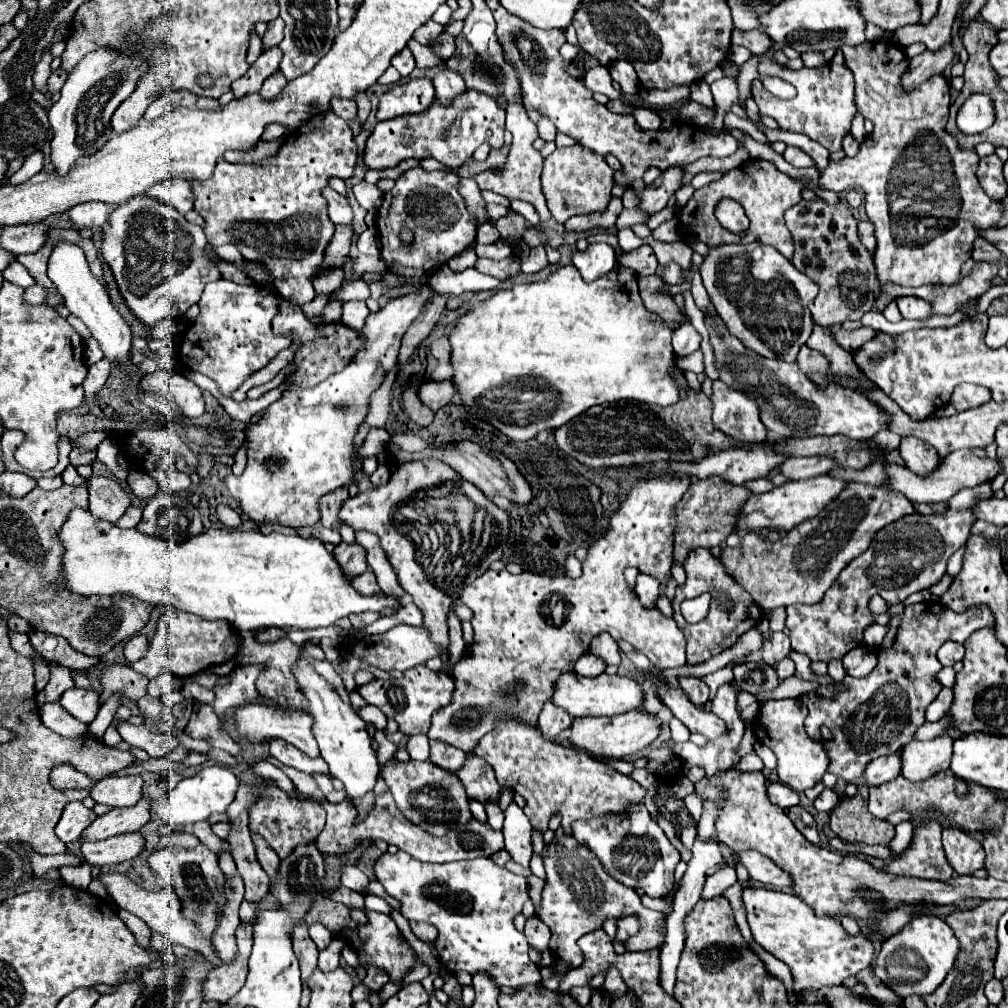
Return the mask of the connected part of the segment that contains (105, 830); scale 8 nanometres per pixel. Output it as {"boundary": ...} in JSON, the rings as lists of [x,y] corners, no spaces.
{"boundary":[[[142,797],[138,805],[114,807],[106,815],[96,817],[96,821],[84,831],[82,841],[102,841],[118,833],[138,831],[150,819],[150,799]]]}

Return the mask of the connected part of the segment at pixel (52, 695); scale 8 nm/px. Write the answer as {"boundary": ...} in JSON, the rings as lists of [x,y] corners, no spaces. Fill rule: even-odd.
{"boundary":[[[52,663],[50,671],[52,671],[52,675],[50,675],[50,681],[44,689],[44,695],[46,695],[46,703],[58,703],[62,693],[74,687],[74,679],[70,675],[70,669],[66,669],[58,663]]]}

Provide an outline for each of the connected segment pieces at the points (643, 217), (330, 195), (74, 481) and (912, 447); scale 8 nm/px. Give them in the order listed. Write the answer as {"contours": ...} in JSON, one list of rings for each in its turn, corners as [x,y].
{"contours":[[[[622,209],[622,213],[616,220],[617,228],[632,227],[636,224],[645,224],[648,220],[648,215],[640,209]]],[[[326,187],[322,191],[322,195],[328,199],[328,213],[330,213],[330,219],[334,225],[352,225],[352,209],[348,205],[348,199],[338,195],[334,189]]],[[[68,465],[68,467],[66,467],[66,471],[62,473],[62,481],[64,481],[66,485],[80,485],[80,487],[88,487],[88,481],[86,481],[86,479],[82,479],[82,477],[78,475],[78,471],[76,471],[72,465]]],[[[904,437],[900,443],[900,455],[910,465],[910,471],[918,477],[926,477],[938,469],[942,457],[938,451],[918,437]]]]}

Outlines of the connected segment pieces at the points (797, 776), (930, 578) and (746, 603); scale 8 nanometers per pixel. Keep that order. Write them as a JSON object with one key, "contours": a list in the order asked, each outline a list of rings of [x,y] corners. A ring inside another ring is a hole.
{"contours":[[[[800,699],[766,701],[760,705],[760,711],[752,723],[756,739],[768,745],[776,753],[776,759],[778,759],[776,771],[778,771],[780,781],[798,793],[814,787],[828,769],[828,755],[826,755],[826,749],[822,747],[822,741],[812,739],[804,729],[804,719],[808,715],[808,709],[802,703],[804,701]],[[760,723],[762,723],[764,737],[760,733]]],[[[990,485],[962,489],[950,499],[946,513],[912,513],[882,527],[874,535],[870,547],[838,575],[836,583],[826,591],[824,601],[818,605],[786,607],[786,627],[790,631],[792,649],[806,653],[812,661],[828,663],[832,659],[842,659],[854,647],[864,647],[864,629],[874,623],[872,611],[868,609],[872,595],[880,595],[888,605],[896,605],[908,595],[936,585],[946,573],[950,555],[970,537],[970,527],[976,521],[972,513],[976,503],[992,495]]],[[[704,547],[692,549],[692,553],[688,553],[688,557],[684,559],[684,571],[686,571],[686,583],[676,587],[676,595],[672,599],[672,609],[676,609],[676,623],[688,641],[688,665],[698,665],[698,663],[704,663],[710,657],[730,649],[746,631],[750,631],[750,627],[754,627],[762,619],[764,613],[762,613],[760,605],[756,601],[752,601],[752,595],[746,589],[742,589],[734,579],[730,579],[728,573],[724,573],[722,563],[716,557],[712,557],[708,549],[704,549]],[[700,593],[712,595],[710,611],[708,611],[706,619],[702,619],[696,625],[690,625],[688,621],[684,621],[684,617],[680,613],[680,601],[698,597]]]]}

